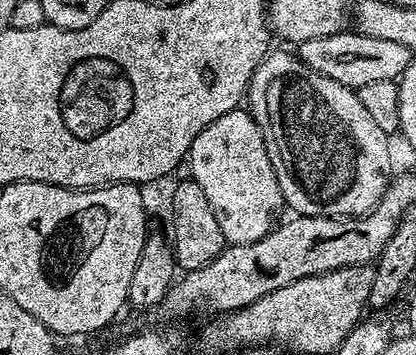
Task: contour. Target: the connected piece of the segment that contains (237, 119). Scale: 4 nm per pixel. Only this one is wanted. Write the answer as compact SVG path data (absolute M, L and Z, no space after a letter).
M240 107L233 111L229 111L225 115L221 115L221 119L213 119L213 123L209 123L209 127L205 127L205 131L201 131L201 135L197 135L197 139L193 139L191 152L189 154L189 165L190 161L190 180L196 181L201 187L201 191L205 191L205 199L209 199L209 207L213 207L213 215L217 215L217 227L221 227L221 235L227 245L244 245L245 243L253 243L257 239L264 237L266 233L271 232L273 222L276 220L276 218L274 219L275 212L278 211L279 205L281 209L284 200L281 195L281 187L277 183L277 175L273 175L273 163L269 163L269 151L265 151L265 141L261 135L261 131L246 108Z

